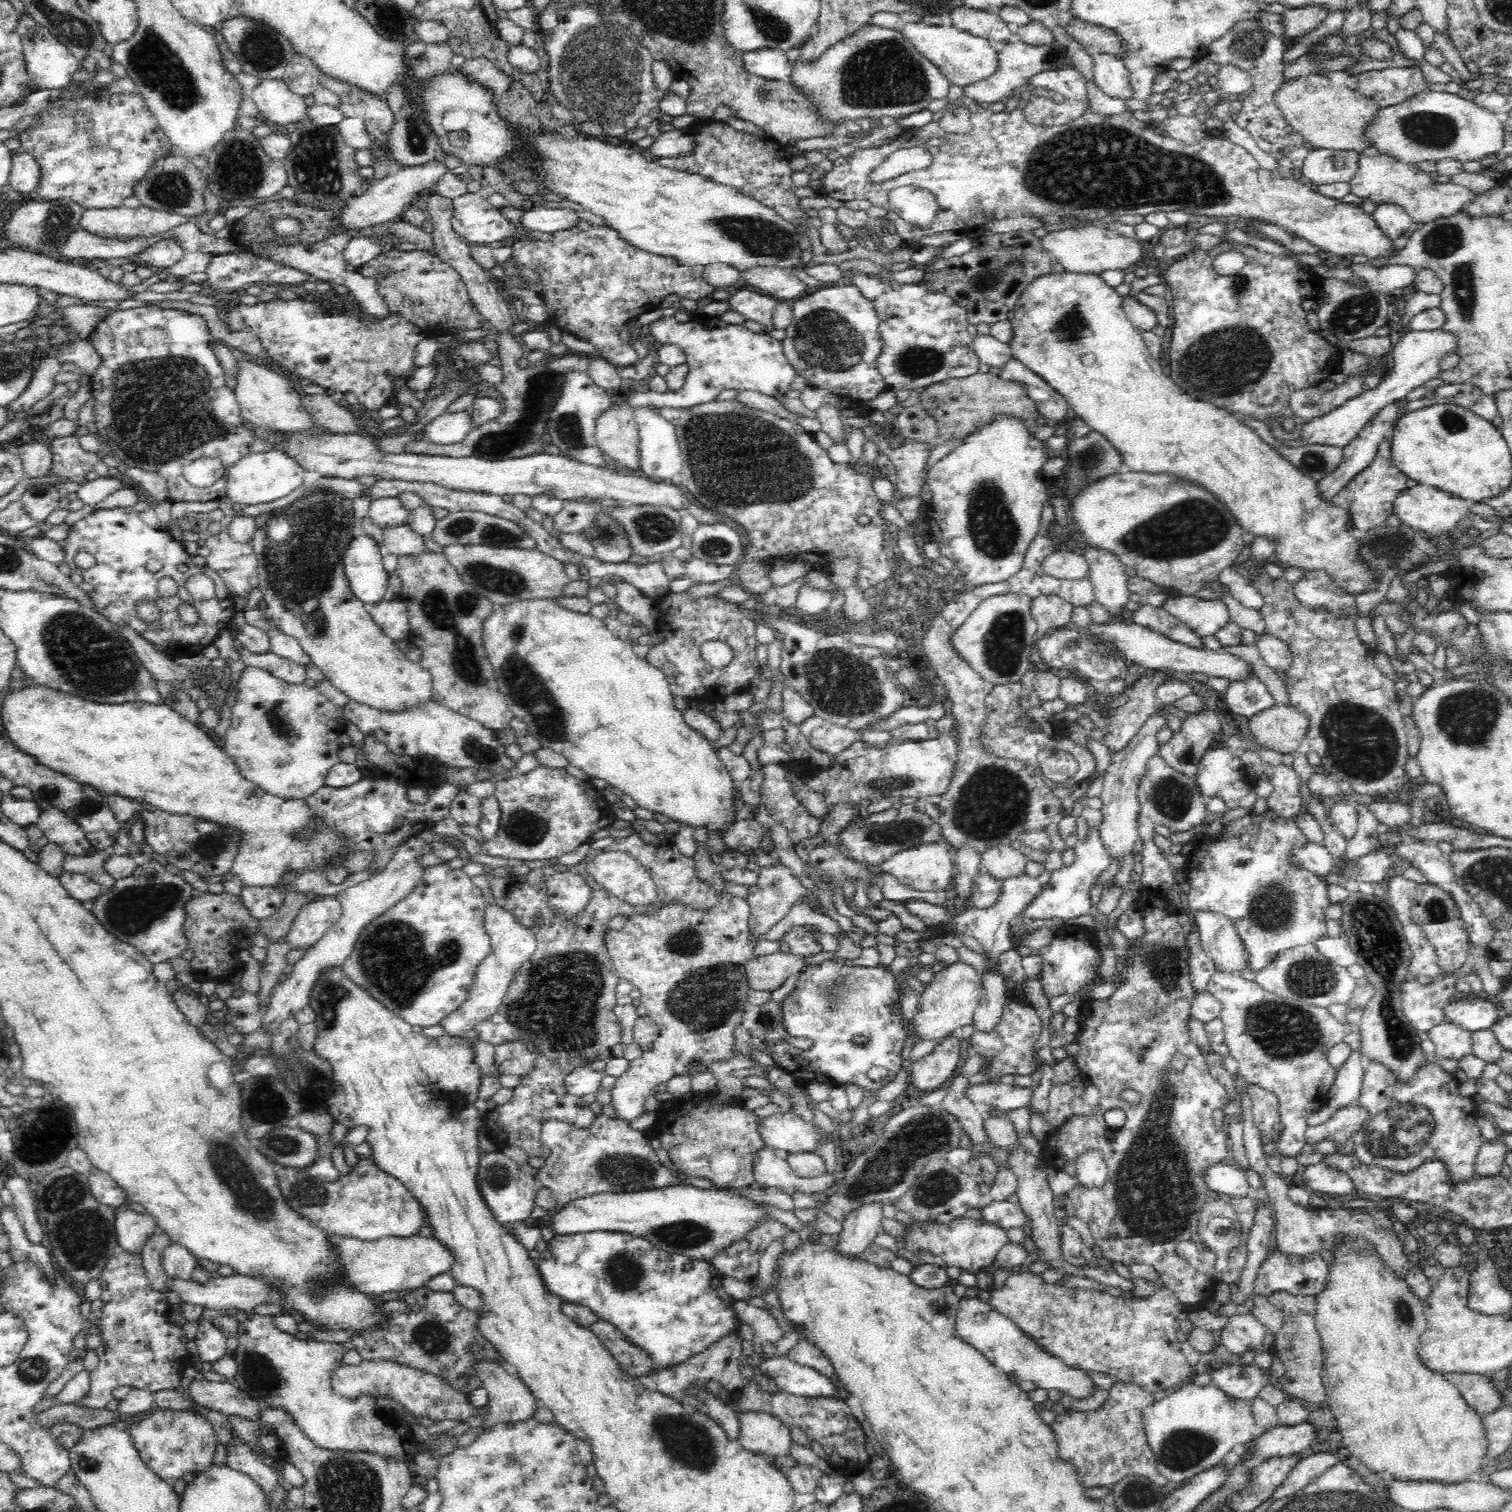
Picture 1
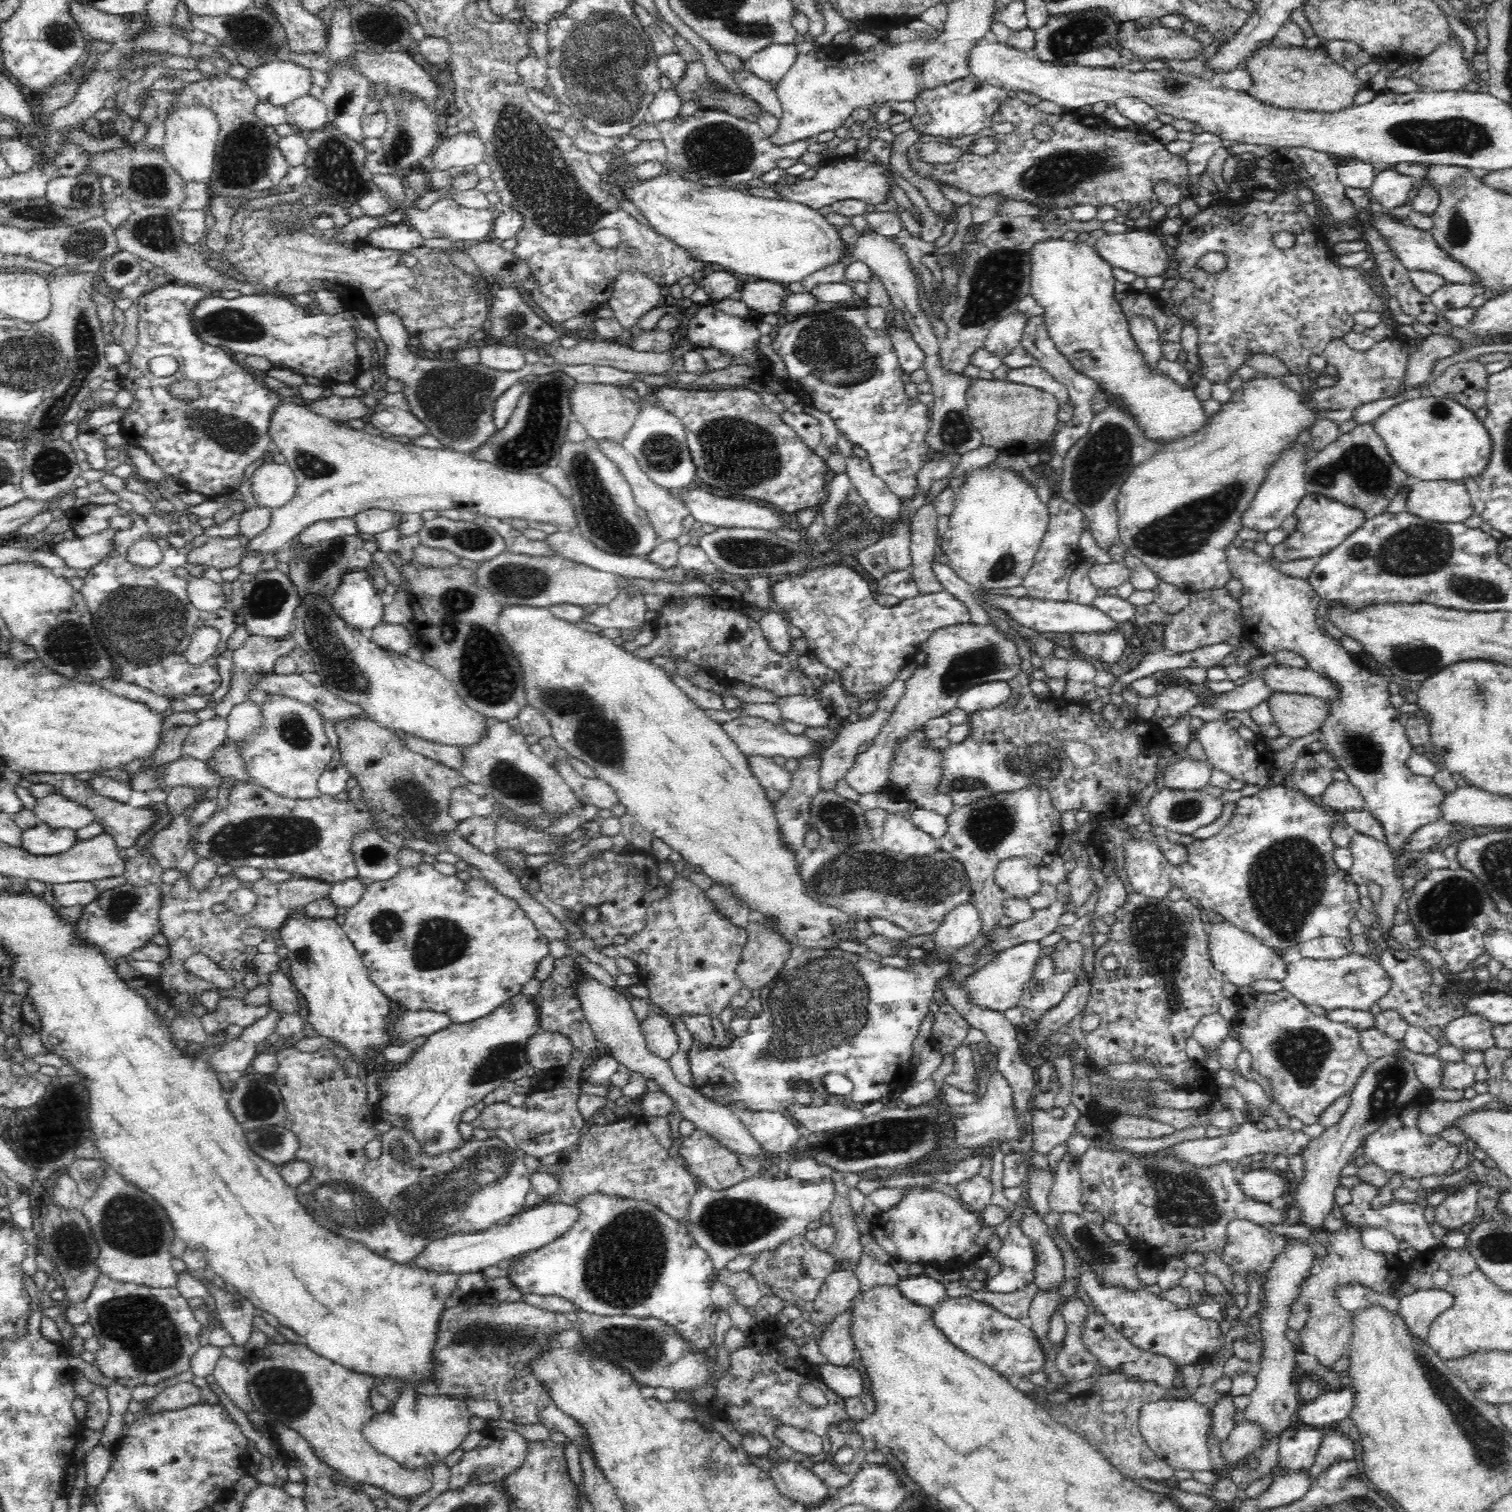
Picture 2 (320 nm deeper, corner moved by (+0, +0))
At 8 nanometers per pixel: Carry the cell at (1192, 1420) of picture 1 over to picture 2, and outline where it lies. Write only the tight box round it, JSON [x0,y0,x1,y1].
[1138,1397,1214,1473]

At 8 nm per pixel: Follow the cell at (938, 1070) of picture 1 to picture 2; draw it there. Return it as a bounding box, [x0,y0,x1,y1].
[945,1042,978,1094]

